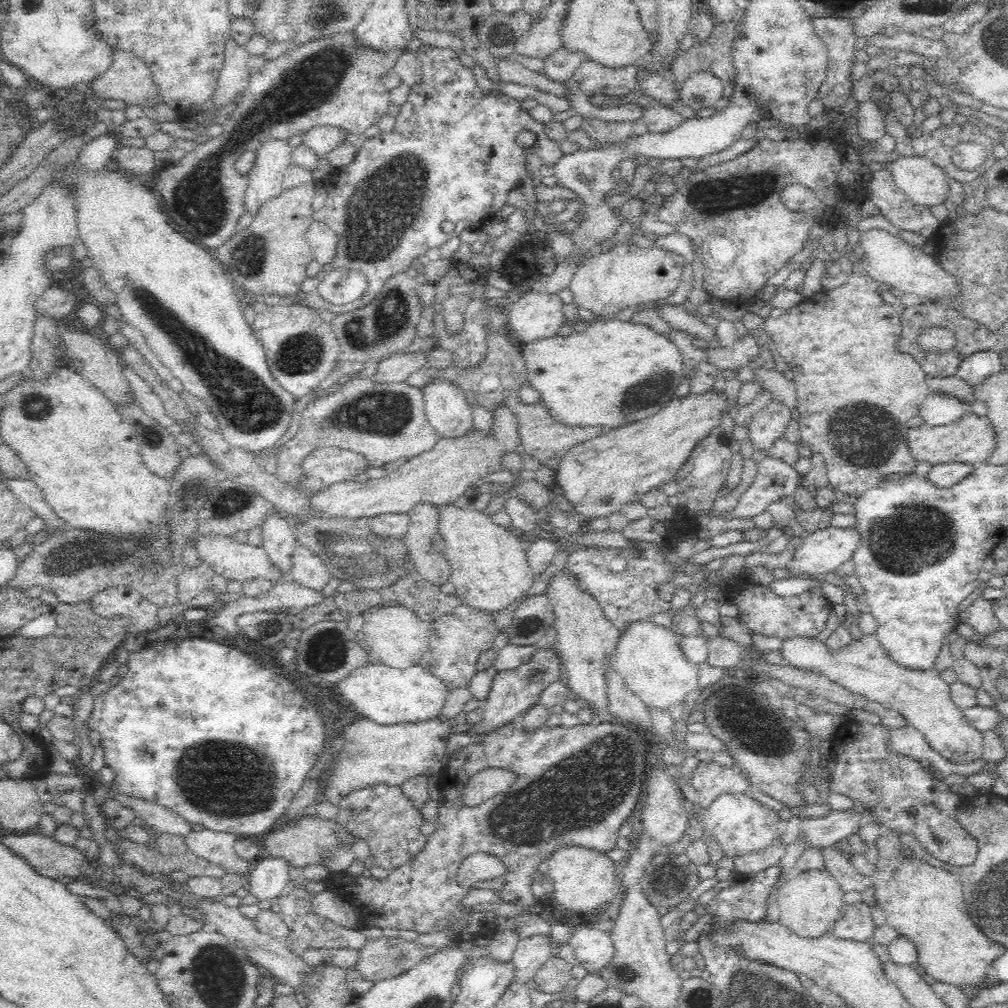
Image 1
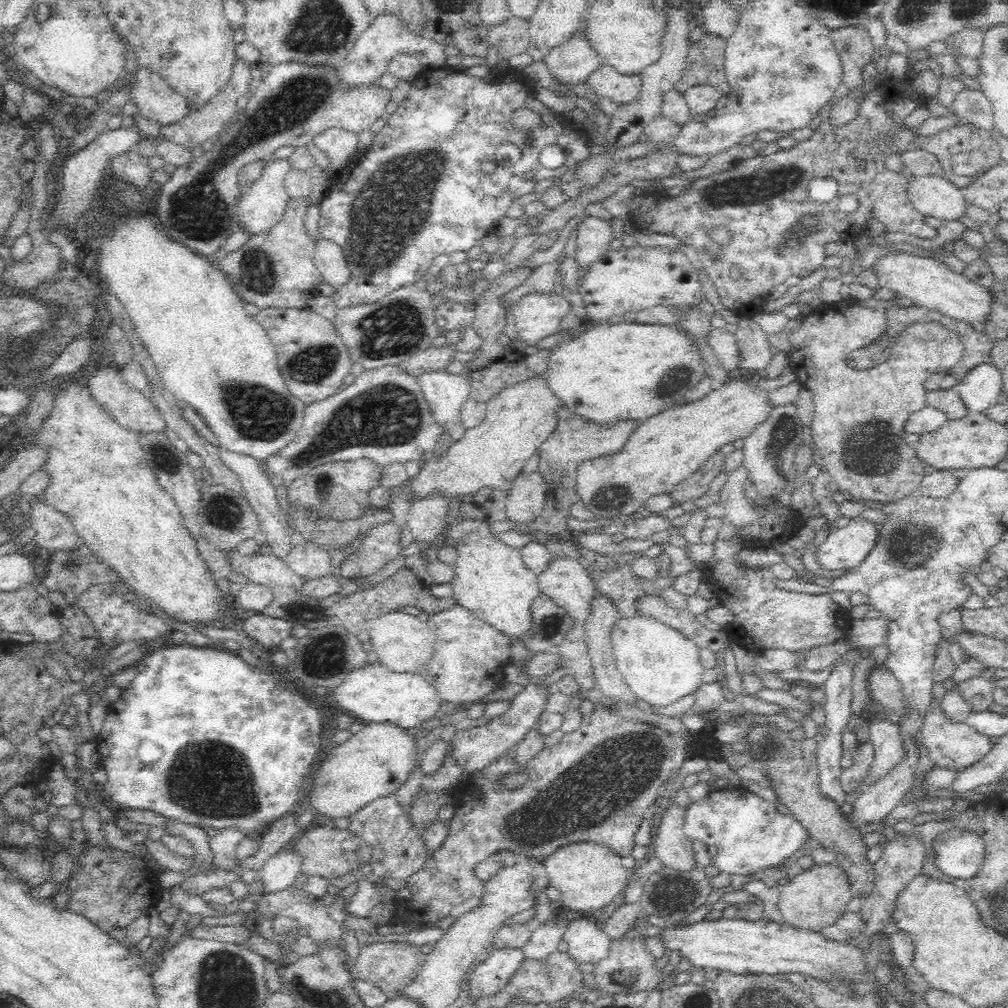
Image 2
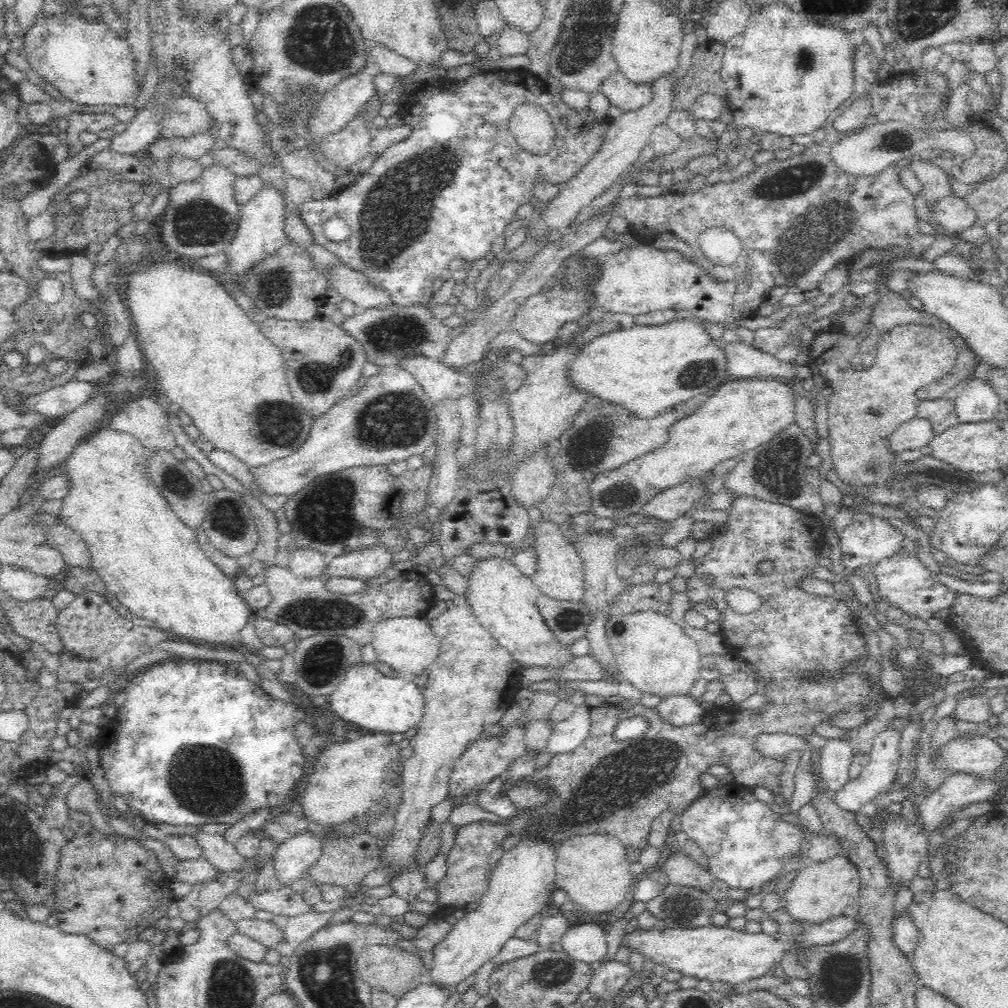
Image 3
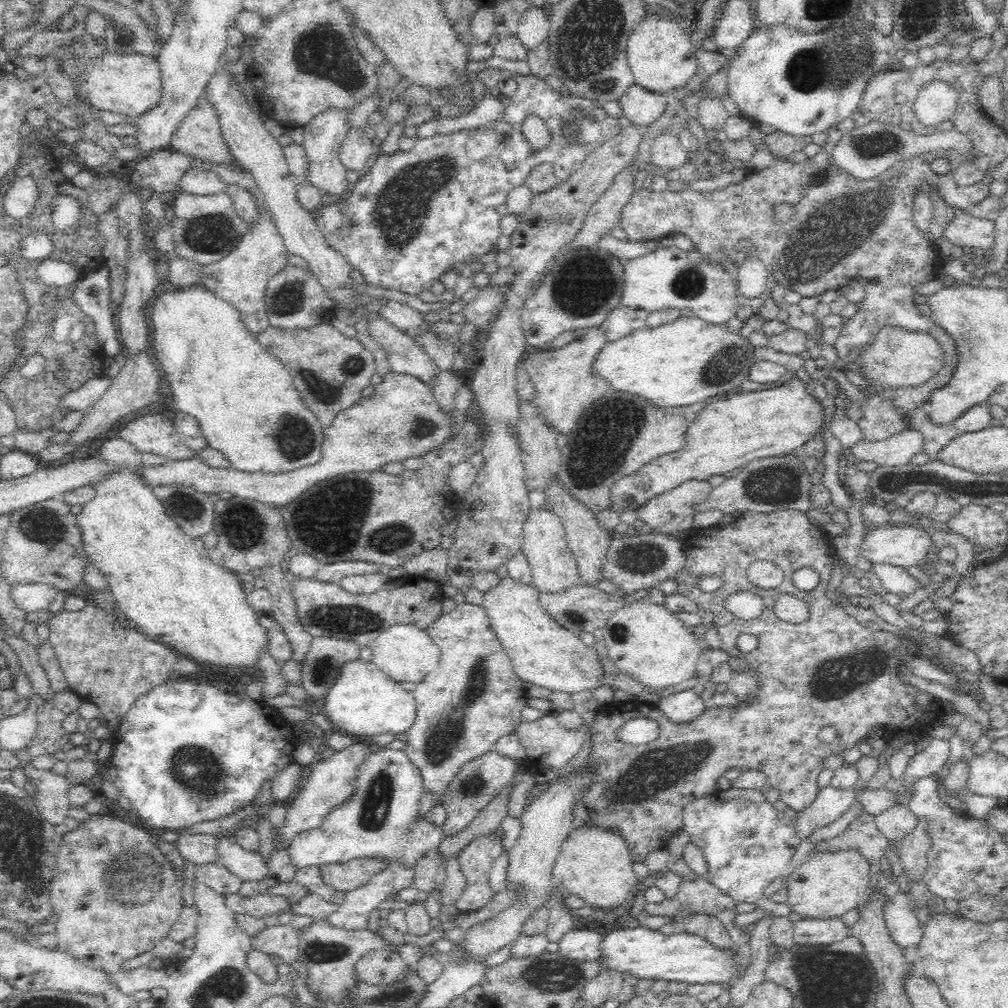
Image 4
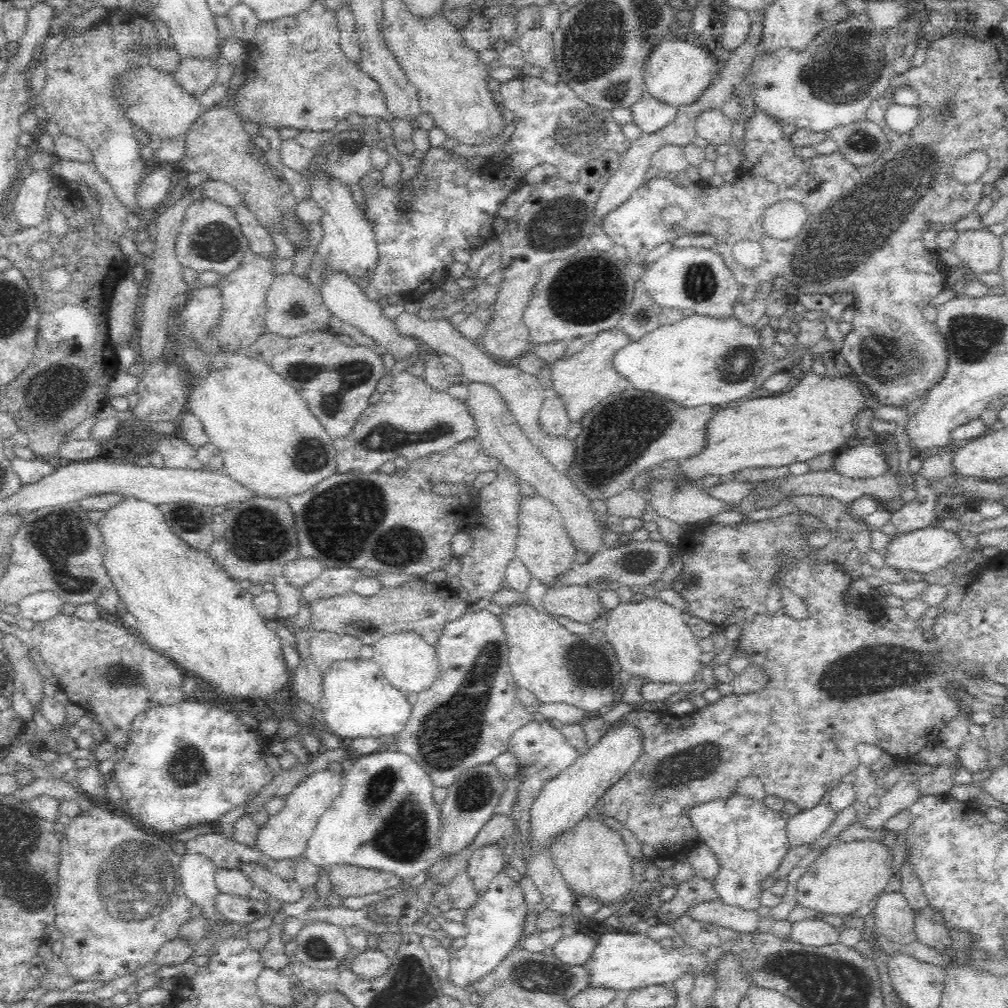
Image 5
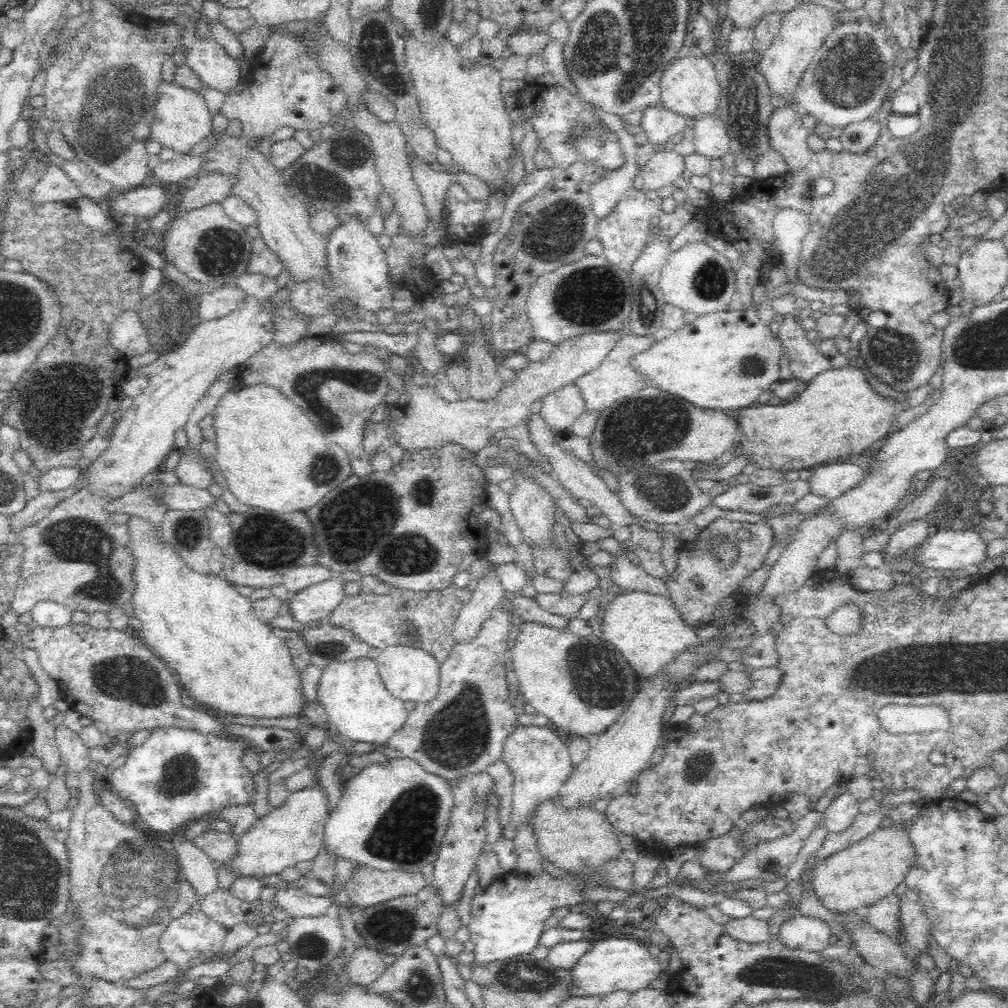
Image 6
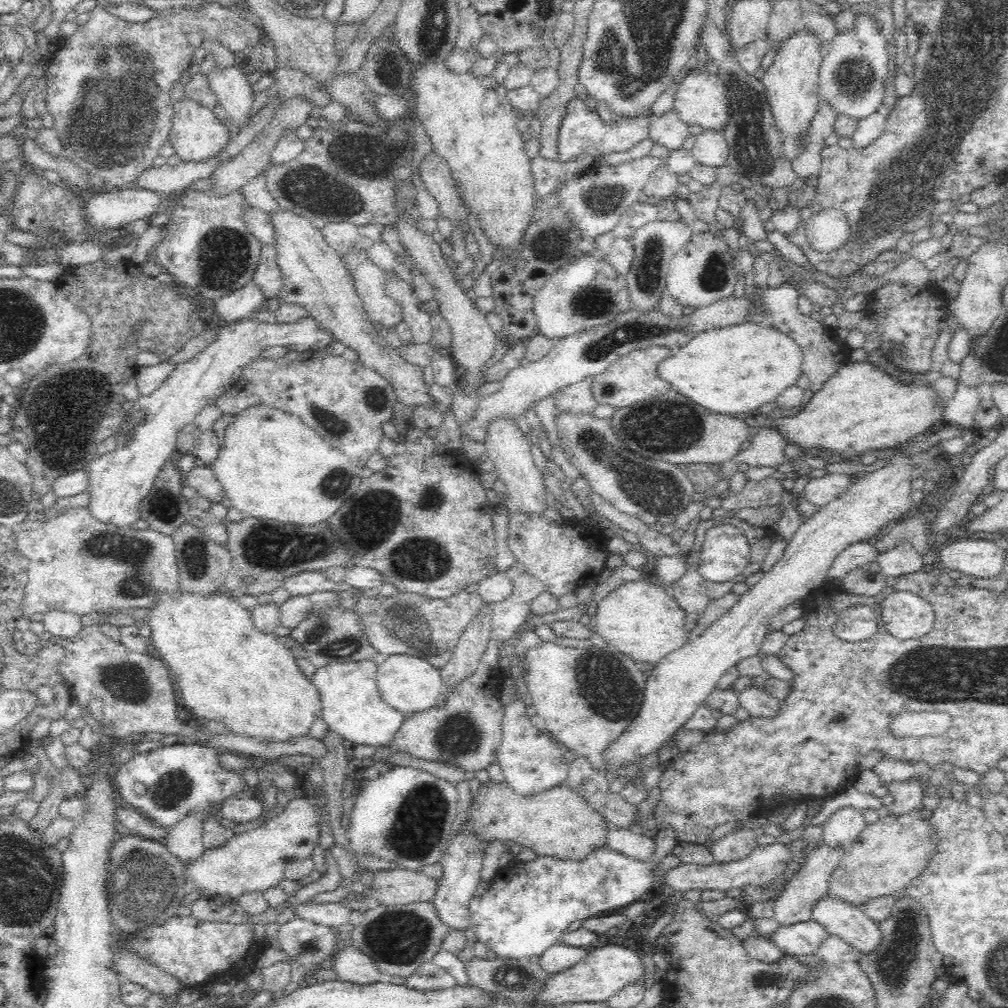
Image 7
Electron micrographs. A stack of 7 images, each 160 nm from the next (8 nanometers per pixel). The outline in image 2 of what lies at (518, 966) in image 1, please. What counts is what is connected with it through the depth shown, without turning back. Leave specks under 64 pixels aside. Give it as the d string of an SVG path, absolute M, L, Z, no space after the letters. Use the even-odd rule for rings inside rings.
M559 917L548 924L535 924L530 940L521 948L524 961L543 960L542 958L556 952L566 928L566 923Z

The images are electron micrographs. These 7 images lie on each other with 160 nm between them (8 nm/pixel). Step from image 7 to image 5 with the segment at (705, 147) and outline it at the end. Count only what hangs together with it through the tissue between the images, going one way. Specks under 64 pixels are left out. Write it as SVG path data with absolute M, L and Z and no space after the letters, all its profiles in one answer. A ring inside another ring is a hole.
M722 109L704 110L697 116L695 134L716 148L730 142L733 123Z

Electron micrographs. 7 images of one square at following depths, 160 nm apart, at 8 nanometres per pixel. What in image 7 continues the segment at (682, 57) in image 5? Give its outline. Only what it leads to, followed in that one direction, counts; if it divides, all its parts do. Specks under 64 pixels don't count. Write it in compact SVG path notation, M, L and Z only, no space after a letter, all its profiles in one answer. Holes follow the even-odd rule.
M703 66L690 70L686 76L680 77L673 90L672 110L688 125L696 130L723 130L728 118L728 99L726 87L719 76L710 74Z

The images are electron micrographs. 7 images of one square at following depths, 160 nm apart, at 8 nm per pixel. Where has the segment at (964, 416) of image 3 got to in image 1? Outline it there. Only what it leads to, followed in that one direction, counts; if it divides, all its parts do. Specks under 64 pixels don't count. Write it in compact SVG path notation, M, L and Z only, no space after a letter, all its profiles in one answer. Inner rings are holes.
M996 349L974 351L960 361L955 375L966 381L971 388L987 376L1000 372L1001 364L1000 354Z

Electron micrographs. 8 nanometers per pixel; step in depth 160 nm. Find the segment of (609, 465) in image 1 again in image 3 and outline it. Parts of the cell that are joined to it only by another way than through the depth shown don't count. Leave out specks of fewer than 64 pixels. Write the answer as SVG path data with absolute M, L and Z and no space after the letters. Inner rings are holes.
M728 379L710 393L710 398L690 416L680 418L668 426L667 438L662 446L645 452L612 470L598 472L588 485L591 494L590 512L597 518L609 518L615 522L622 517L643 513L645 504L667 488L694 481L710 472L718 471L720 463L737 454L755 449L760 443L768 442L782 427L794 418L794 399L791 390L777 379Z

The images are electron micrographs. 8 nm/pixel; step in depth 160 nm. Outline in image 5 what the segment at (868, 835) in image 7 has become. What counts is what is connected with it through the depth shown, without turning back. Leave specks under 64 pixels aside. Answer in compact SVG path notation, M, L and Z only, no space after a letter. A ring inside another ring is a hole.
M871 840L830 844L795 880L797 906L840 917L865 907L888 886L892 876L891 853L884 843Z

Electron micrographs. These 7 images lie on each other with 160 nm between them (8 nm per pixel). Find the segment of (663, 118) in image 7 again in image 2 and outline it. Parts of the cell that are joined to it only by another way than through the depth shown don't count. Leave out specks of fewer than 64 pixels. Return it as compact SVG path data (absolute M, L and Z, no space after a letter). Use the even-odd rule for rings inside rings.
M604 61L585 78L585 83L597 98L609 98L612 102L623 105L639 95L641 74L620 74Z

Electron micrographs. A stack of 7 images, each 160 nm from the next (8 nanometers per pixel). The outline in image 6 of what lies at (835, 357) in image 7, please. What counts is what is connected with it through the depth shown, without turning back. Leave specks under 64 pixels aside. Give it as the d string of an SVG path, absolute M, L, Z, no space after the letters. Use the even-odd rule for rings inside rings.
M795 313L784 315L777 335L789 359L789 369L794 379L802 382L812 380L817 374L832 368L830 357L818 349L818 342L808 340L807 334Z

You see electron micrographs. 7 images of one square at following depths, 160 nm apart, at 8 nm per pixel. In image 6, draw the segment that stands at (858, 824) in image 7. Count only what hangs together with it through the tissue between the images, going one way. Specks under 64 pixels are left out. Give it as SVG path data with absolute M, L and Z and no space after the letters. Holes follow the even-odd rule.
M842 792L824 812L823 825L827 832L840 831L847 827L859 814L859 804L857 799L848 792Z

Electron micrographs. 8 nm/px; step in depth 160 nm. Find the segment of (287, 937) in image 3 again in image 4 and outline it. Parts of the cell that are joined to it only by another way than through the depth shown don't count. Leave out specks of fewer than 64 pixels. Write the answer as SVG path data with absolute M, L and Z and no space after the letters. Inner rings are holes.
M458 599L456 608L451 612L442 612L434 622L431 622L431 625L428 626L426 631L427 635L434 640L434 643L440 646L442 656L440 656L440 660L438 660L436 670L432 670L432 672L430 672L422 682L418 682L416 688L414 688L413 698L415 699L417 708L416 718L414 725L406 732L408 733L406 734L408 741L403 750L407 754L407 757L412 761L412 764L420 771L423 782L423 791L428 792L428 794L434 796L434 798L441 798L461 766L464 766L469 760L478 758L480 755L486 754L486 752L492 750L493 744L496 743L498 738L502 738L504 734L512 734L517 730L517 727L522 723L521 711L525 706L526 696L524 696L525 685L520 681L520 678L516 676L515 671L512 669L512 663L510 663L508 654L504 651L504 647L500 644L496 635L490 630L488 617L481 605L466 603ZM390 859L387 862L386 868L378 874L371 876L367 880L367 883L354 890L345 892L344 900L338 904L336 910L333 910L325 918L325 921L332 926L348 930L366 929L370 912L376 909L378 904L386 900L390 894L404 888L409 888L413 884L414 875L414 869L412 867L408 867L400 859Z

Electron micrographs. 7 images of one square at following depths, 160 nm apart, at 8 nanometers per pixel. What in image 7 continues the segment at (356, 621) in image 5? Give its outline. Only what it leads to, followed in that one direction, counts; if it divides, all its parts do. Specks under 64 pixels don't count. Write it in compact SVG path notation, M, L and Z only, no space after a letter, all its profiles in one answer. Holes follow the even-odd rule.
M465 588L448 598L428 598L421 594L400 591L392 597L385 597L376 592L366 593L358 598L353 612L376 653L388 657L394 654L415 655L441 670L450 662L460 633L482 603L478 590L466 592Z

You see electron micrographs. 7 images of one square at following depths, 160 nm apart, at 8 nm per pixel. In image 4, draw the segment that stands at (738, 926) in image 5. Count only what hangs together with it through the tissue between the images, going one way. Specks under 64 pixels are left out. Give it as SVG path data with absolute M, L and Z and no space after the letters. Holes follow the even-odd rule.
M680 875L680 887L674 898L681 904L686 913L710 913L712 915L730 910L736 913L736 902L710 881L702 880L701 876L686 877Z

